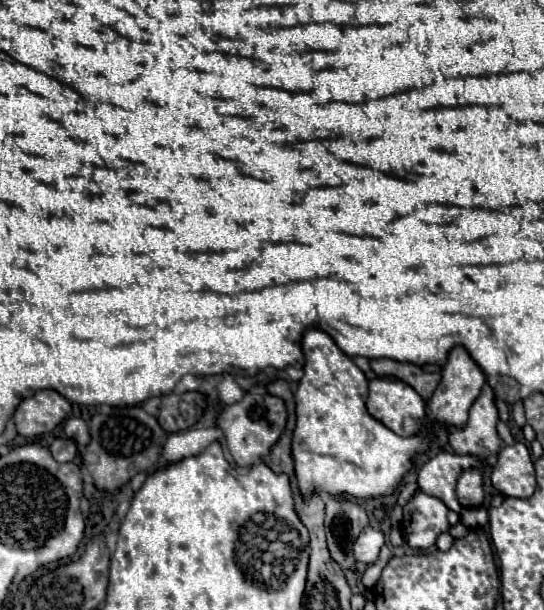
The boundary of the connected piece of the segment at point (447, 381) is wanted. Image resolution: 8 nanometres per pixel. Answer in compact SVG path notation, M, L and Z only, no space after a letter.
M456 345L450 353L448 353L448 359L446 359L446 365L442 369L442 381L440 385L436 387L428 407L430 407L430 419L432 421L448 421L452 425L458 425L462 427L468 419L468 409L472 407L472 403L476 401L476 397L480 395L480 389L486 381L486 375L484 371L478 367L478 363L470 357L470 353L466 351L466 347L462 345Z

